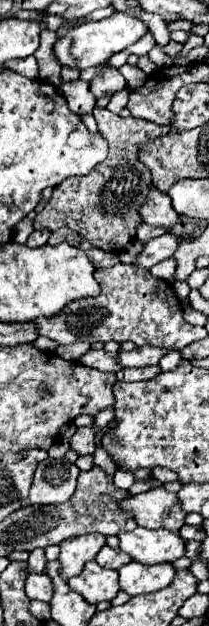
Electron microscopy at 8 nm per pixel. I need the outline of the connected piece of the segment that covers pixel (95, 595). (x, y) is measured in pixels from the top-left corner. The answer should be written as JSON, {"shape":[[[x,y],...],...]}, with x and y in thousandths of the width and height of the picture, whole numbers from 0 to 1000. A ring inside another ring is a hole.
{"shape":[[[450,895],[421,898],[383,920],[354,920],[325,927],[335,939],[402,952],[411,962],[469,965],[488,958],[536,958],[574,936],[565,936],[565,914],[507,911],[469,904]]]}

